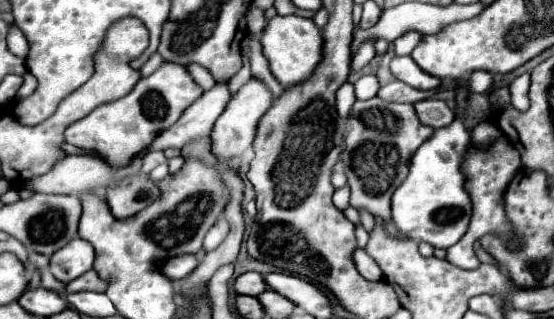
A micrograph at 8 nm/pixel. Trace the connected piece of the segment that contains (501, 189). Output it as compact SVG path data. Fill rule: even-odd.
M507 138L497 140L487 150L475 148L475 146L469 148L469 152L465 154L463 172L467 176L467 190L469 190L471 200L473 200L473 216L471 216L471 224L469 224L467 234L455 246L451 246L447 250L447 260L451 264L455 264L459 268L477 268L479 260L473 252L473 242L485 234L497 234L497 236L505 238L505 242L513 242L511 222L505 218L505 210L503 210L503 196L505 196L507 184L511 182L511 178L515 176L519 166L521 166L519 152L509 144Z

